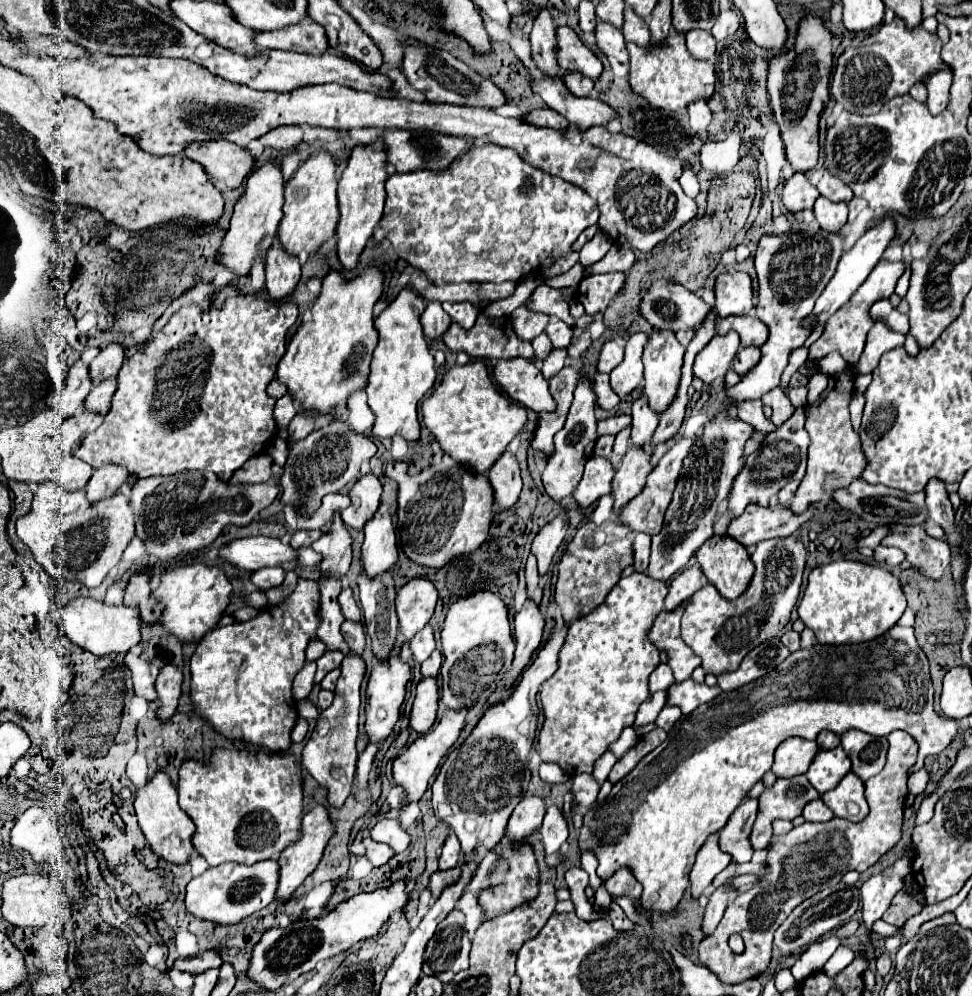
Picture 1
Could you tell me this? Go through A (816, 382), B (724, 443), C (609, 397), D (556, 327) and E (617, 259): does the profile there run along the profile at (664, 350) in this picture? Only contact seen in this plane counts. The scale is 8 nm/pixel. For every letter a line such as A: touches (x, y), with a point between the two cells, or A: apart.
A: apart
B: apart
C: apart
D: apart
E: apart

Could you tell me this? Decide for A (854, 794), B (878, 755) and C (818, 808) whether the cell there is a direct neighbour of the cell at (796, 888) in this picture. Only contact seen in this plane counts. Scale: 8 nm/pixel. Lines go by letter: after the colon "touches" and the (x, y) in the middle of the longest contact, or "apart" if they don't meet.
A: touches (868, 809)
B: touches (884, 763)
C: touches (820, 822)

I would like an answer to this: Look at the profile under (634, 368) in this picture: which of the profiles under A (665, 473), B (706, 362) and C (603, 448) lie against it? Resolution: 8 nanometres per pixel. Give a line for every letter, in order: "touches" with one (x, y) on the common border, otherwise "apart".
A: apart
B: apart
C: apart

